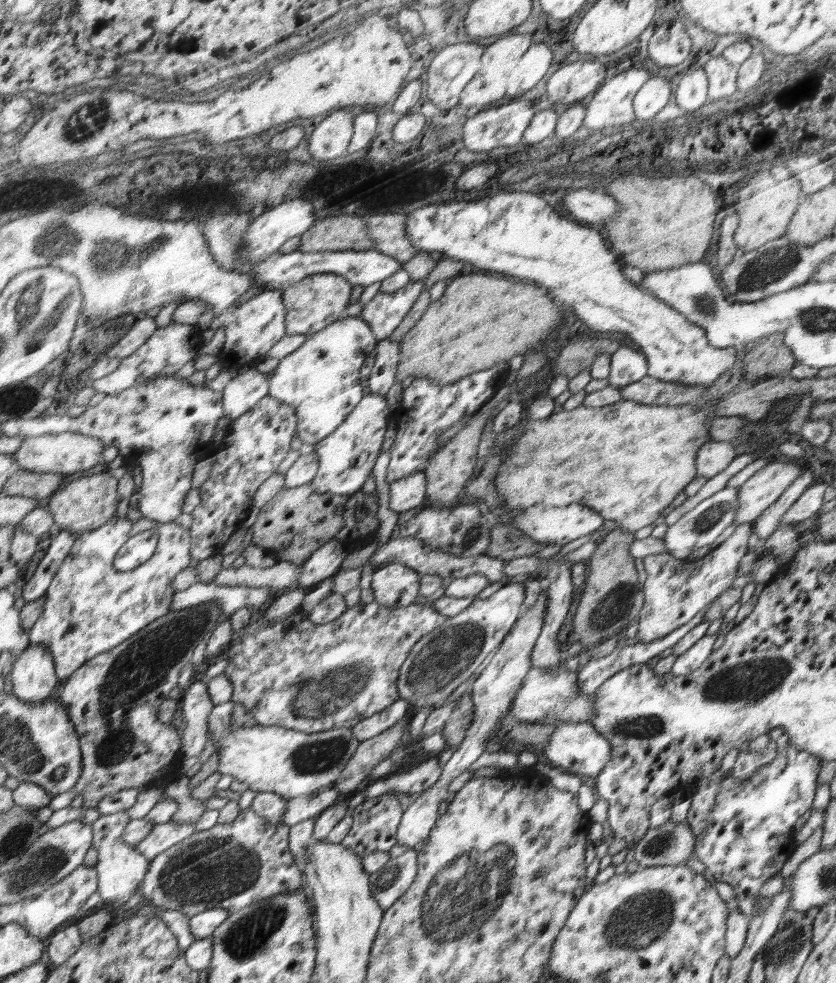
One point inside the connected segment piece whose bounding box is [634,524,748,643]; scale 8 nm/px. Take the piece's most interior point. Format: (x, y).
(675, 590)

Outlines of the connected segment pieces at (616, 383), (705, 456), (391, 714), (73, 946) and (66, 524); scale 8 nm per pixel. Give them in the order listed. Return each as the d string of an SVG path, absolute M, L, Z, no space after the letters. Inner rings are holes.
M625 342L611 355L609 386L622 388L647 376L648 359L636 346Z
M710 440L700 448L700 453L697 455L698 476L712 478L720 474L736 456L738 454L732 443Z
M398 698L385 711L362 720L351 729L351 732L360 742L373 739L373 736L389 731L390 728L400 723L409 713L409 708L409 701Z
M70 924L66 928L58 928L57 934L48 942L47 959L53 967L66 964L84 944L82 931L78 924Z
M106 470L103 473L86 475L70 481L51 497L48 507L63 531L80 533L82 536L84 533L104 527L110 520L116 518L116 510L121 500L120 481L116 476L112 476L111 471Z

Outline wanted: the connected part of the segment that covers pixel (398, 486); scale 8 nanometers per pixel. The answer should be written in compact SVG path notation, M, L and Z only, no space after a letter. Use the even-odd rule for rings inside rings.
M415 472L389 485L390 505L388 508L396 514L404 514L426 502L427 480L423 472Z

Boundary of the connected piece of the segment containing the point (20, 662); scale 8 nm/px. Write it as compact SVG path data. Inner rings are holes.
M30 644L22 652L22 656L16 657L8 672L8 678L13 682L13 692L26 704L44 704L50 696L55 694L61 677L57 673L57 661L50 648L42 644Z

